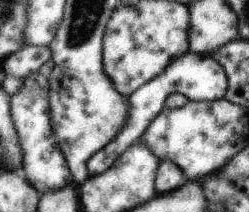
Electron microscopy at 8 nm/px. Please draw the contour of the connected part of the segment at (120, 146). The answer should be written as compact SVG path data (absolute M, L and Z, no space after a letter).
M190 51L177 56L159 76L141 86L128 97L128 122L124 125L123 131L105 149L91 156L86 167L88 173L93 176L106 172L115 163L119 154L125 153L145 133L151 120L158 116L161 110L164 110L165 100L171 94L181 94L188 101L212 102L225 97L227 86L225 70L210 56Z

